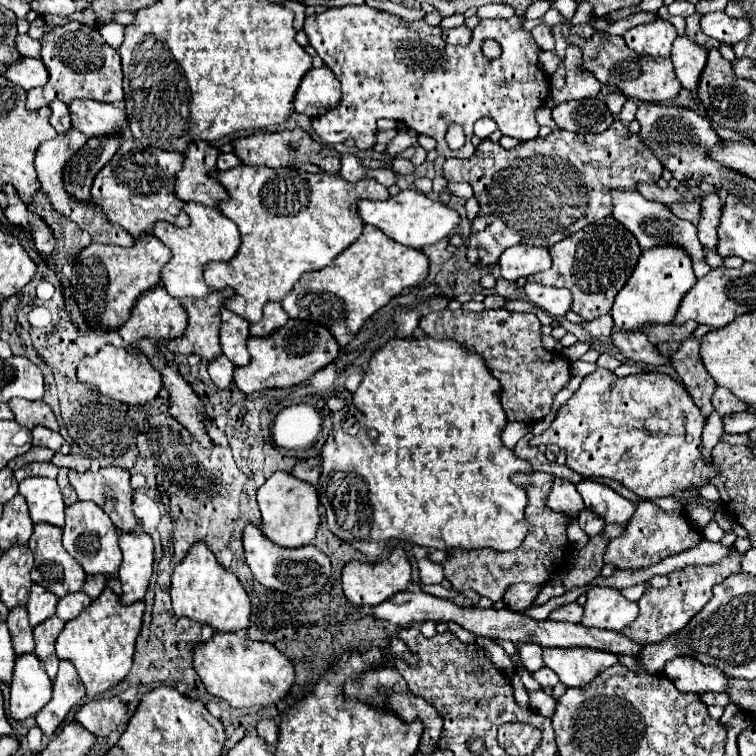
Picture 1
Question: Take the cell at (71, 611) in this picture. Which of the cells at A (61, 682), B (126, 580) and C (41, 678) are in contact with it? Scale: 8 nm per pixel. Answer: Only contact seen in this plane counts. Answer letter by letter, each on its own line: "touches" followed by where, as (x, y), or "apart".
A: apart
B: apart
C: apart

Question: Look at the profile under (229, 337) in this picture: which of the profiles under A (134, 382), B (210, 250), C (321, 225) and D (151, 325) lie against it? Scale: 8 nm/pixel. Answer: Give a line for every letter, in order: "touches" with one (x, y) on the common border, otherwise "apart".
A: apart
B: apart
C: touches (236, 313)
D: apart

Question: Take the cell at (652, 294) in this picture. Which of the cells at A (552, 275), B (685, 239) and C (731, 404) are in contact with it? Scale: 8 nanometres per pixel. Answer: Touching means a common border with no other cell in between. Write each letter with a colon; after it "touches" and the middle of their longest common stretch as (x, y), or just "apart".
A: touches (625, 282)
B: touches (674, 244)
C: apart

